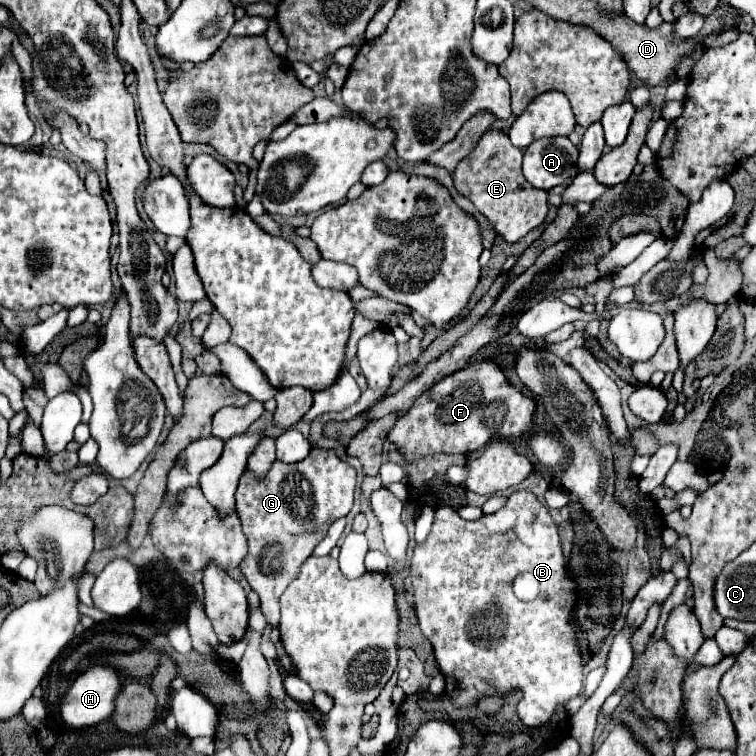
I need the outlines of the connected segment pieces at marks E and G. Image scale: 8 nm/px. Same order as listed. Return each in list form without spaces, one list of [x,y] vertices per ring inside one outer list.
[[[487,131],[477,147],[463,159],[455,173],[453,183],[461,195],[465,195],[481,213],[489,225],[507,243],[515,243],[525,237],[531,229],[543,223],[547,215],[547,193],[535,189],[521,173],[523,151],[513,147],[509,137],[501,131]]]
[[[311,449],[299,463],[275,461],[261,481],[251,471],[245,471],[241,477],[235,499],[243,533],[249,541],[249,555],[239,569],[251,589],[261,597],[261,611],[271,627],[279,625],[279,597],[297,577],[297,571],[301,571],[301,563],[327,535],[329,525],[351,511],[353,493],[355,471],[333,449]]]

